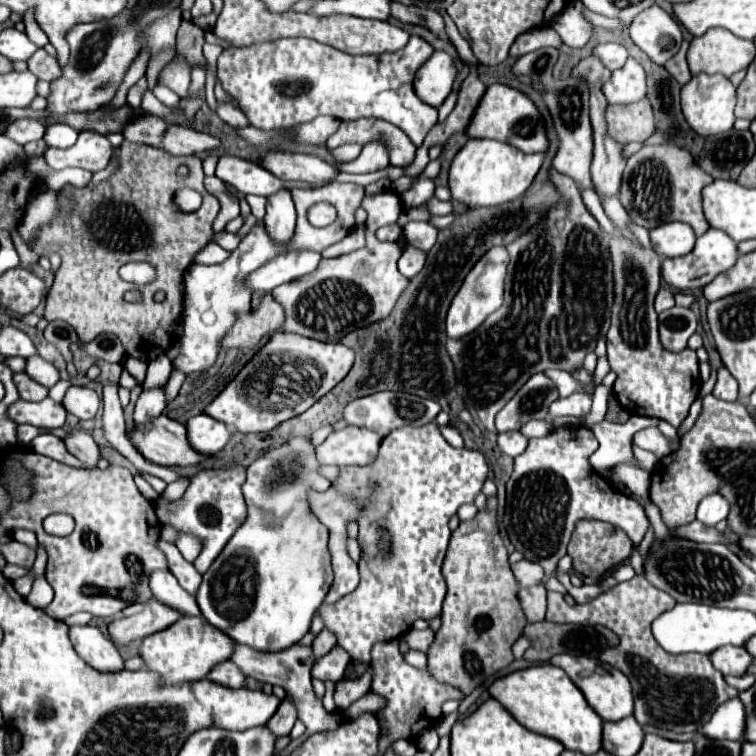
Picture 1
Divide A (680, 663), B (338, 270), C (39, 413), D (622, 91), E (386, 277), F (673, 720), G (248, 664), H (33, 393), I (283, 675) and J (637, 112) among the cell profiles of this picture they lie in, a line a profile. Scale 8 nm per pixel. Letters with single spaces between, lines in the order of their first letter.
A F
B E
C
D
G I
H
J

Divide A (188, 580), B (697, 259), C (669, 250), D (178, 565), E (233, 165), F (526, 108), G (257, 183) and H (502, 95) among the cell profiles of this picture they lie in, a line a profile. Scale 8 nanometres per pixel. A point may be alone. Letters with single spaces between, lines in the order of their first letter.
A D
B
C
E G
F H

